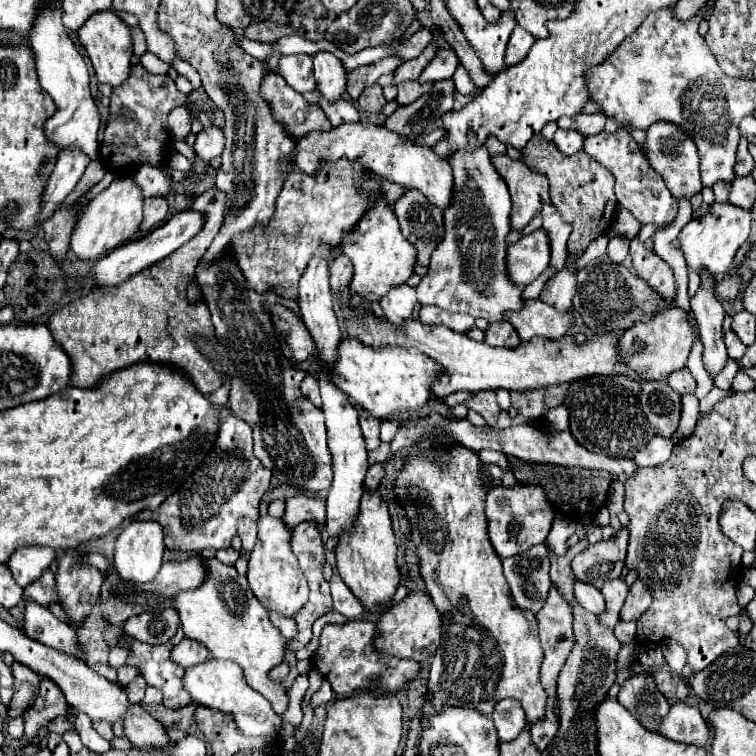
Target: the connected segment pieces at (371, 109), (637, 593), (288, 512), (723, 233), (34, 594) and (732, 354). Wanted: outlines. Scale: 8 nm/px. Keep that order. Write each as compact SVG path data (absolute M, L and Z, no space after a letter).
M379 84L367 86L367 88L363 90L363 94L359 96L359 108L365 110L367 114L377 114L377 112L381 112L385 104L387 104L387 100L385 100Z
M637 578L621 608L621 614L619 614L621 620L637 620L651 606L651 600L653 600L651 594L653 592L649 588L645 588L645 584L641 584L641 580Z
M293 496L285 502L285 514L283 514L285 526L295 528L301 522L325 522L325 500L313 500L307 496Z
M713 202L707 210L705 216L701 218L693 218L687 226L681 228L679 232L679 242L681 242L681 250L685 254L687 264L695 270L707 270L709 274L717 276L717 274L725 274L739 250L739 246L747 240L749 236L749 228L751 228L751 212L743 210L743 208L735 208L735 204L729 202Z
M45 570L41 574L41 580L35 580L35 584L29 584L29 588L23 588L23 596L29 600L37 600L37 604L41 606L57 602L55 574L51 570Z
M731 330L725 334L725 344L727 344L729 358L733 358L733 360L741 360L741 356L743 356L745 350L747 350L747 346L745 346Z

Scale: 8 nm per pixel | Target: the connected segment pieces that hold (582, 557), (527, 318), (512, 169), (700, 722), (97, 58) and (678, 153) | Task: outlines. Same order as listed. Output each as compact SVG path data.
M627 528L617 532L609 542L591 544L571 560L571 570L579 582L603 588L607 580L621 578L627 552Z
M525 300L521 312L509 312L505 318L515 326L523 342L533 336L563 338L575 324L573 312L559 312L541 300Z
M495 154L491 160L511 192L511 226L513 230L521 230L541 210L541 202L549 200L547 176L533 172L521 160L511 160L507 154Z
M675 702L671 706L669 714L661 722L659 732L673 742L695 746L705 746L711 736L709 724L701 712L695 706L687 706L685 702Z
M111 10L93 14L81 28L79 28L79 42L87 50L89 60L95 68L97 80L107 82L111 86L119 86L131 72L131 56L133 56L133 40L129 26Z
M657 122L647 130L647 154L645 158L649 164L665 178L667 188L673 192L675 198L679 196L693 196L701 192L701 178L699 178L699 154L689 136L679 130L675 124Z

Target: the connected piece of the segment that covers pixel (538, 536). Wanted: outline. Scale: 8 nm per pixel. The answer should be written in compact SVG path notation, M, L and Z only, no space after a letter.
M517 482L515 486L499 484L493 490L489 490L485 514L489 522L489 538L499 558L521 554L531 546L545 542L555 518L551 502L545 496L545 490L535 484L521 484L521 482Z

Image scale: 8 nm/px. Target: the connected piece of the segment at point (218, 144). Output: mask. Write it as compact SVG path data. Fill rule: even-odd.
M213 126L201 130L197 134L195 144L193 144L193 150L195 150L197 158L203 160L203 162L211 162L213 158L221 156L223 148L225 148L225 136L219 128L213 128Z

